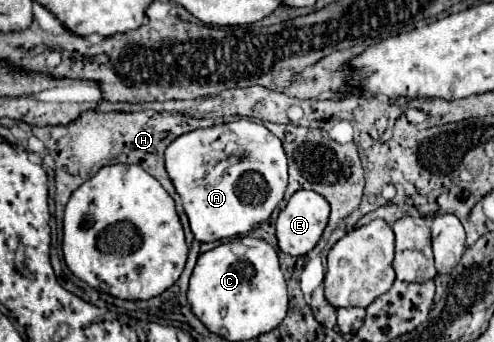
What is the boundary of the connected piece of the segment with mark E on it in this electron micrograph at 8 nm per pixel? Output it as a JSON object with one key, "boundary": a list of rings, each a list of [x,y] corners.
{"boundary":[[[304,189],[296,191],[286,203],[286,207],[280,211],[276,221],[276,237],[280,251],[286,255],[306,255],[308,251],[312,251],[314,245],[320,241],[320,235],[328,223],[328,215],[330,215],[330,205],[322,195]]]}

